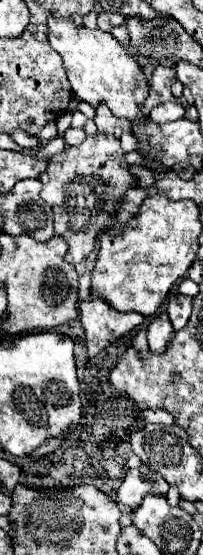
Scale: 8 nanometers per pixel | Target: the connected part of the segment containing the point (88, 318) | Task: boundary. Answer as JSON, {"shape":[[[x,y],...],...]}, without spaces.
{"shape":[[[102,299],[82,301],[80,319],[86,329],[86,349],[90,359],[94,359],[108,345],[128,335],[132,329],[140,327],[144,321],[140,313],[120,313]]]}

